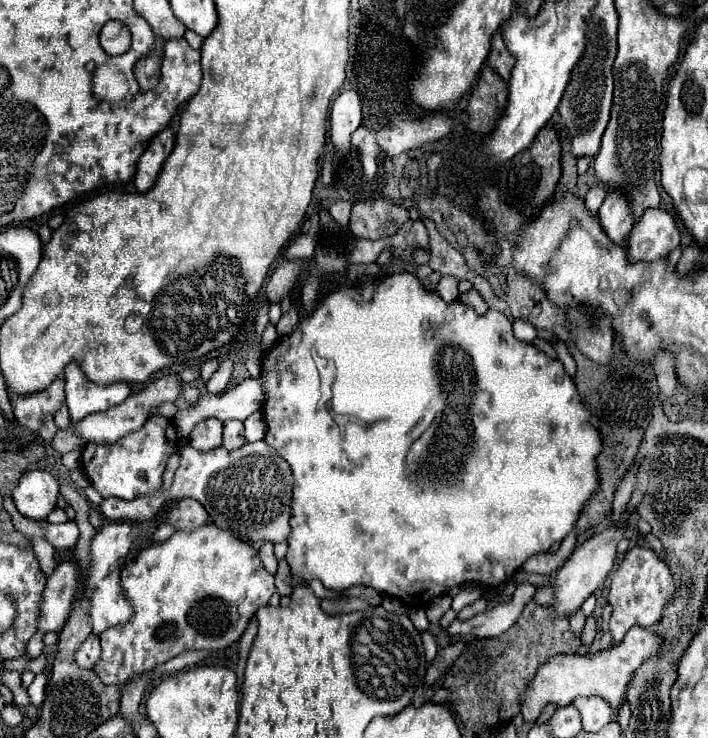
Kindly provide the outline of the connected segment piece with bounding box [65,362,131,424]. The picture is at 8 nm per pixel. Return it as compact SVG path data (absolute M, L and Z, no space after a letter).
M71 362L65 368L65 394L67 394L67 408L71 414L71 422L77 424L77 420L109 410L121 402L127 400L131 394L131 388L127 382L117 382L109 386L99 386L85 378L85 374L79 370L75 362Z

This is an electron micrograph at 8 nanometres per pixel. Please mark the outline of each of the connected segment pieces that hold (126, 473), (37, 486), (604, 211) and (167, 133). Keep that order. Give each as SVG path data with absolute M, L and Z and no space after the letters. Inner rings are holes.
M155 414L151 416L145 426L133 434L123 436L119 442L109 446L87 444L83 450L83 470L91 482L91 486L103 496L117 496L125 500L135 500L145 494L153 494L161 488L163 470L167 466L169 456L177 450L177 430L173 420ZM167 422L169 422L169 436L167 436Z
M29 470L13 490L13 502L21 516L45 520L57 506L59 482L45 470Z
M609 192L605 202L599 208L599 220L603 230L609 234L611 240L619 242L625 240L635 224L633 212L629 212L629 202L621 192Z
M169 128L159 132L149 142L145 154L139 160L137 174L135 174L135 186L139 192L147 192L155 184L163 162L173 152L173 146L175 146L175 136L173 136L173 130L169 130Z

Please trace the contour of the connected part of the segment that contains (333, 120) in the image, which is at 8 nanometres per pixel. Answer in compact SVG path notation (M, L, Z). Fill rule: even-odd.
M355 90L341 92L329 110L329 140L339 152L347 152L351 134L361 126L361 102Z

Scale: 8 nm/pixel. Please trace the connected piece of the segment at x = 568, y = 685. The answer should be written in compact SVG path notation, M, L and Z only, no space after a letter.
M635 626L633 630L629 630L625 634L621 644L613 644L611 648L607 648L603 652L583 654L583 656L577 654L577 652L575 654L551 656L545 664L541 664L541 668L531 678L531 684L527 684L525 694L521 696L521 716L523 716L523 720L525 722L535 722L545 704L555 702L557 706L567 706L575 698L579 698L579 694L593 694L593 696L607 698L609 704L613 706L613 710L617 710L619 704L623 702L625 694L627 694L627 684L629 684L631 674L641 666L643 660L657 654L659 646L661 646L659 636L655 636L649 630L643 630L643 628Z

